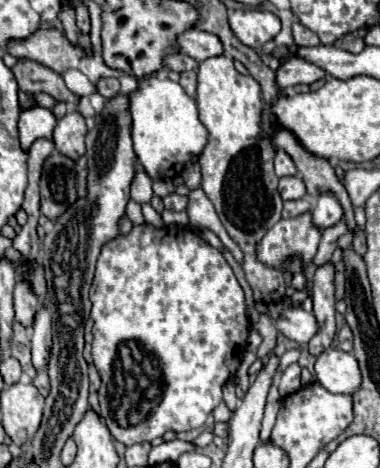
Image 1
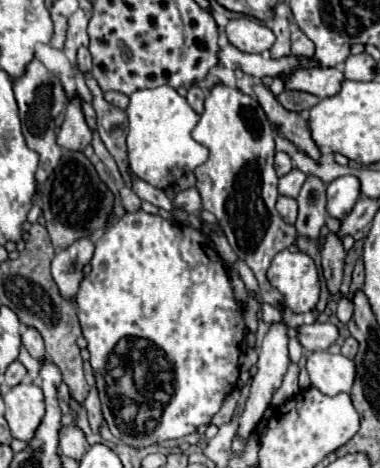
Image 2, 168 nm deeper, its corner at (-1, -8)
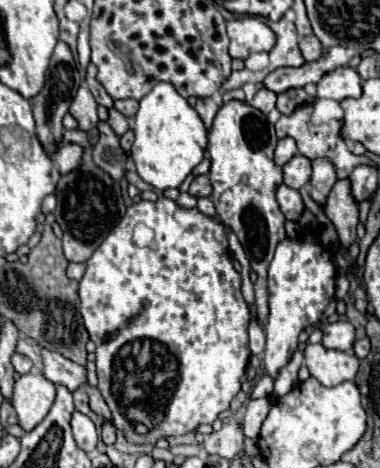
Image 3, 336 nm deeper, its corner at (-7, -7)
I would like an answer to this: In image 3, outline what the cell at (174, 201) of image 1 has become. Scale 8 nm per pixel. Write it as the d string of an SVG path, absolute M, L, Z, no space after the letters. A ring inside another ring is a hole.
M207 175L195 177L193 183L191 183L191 187L189 187L189 195L193 195L193 197L209 197L209 195L211 195L209 177L207 177Z

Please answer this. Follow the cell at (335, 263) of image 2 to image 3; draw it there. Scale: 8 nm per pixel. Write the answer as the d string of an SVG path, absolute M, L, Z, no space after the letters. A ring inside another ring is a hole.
M341 179L341 181L335 183L323 211L337 229L339 245L343 249L349 249L357 241L355 229L357 229L357 223L359 223L359 207L357 207L355 199L351 199L347 179Z

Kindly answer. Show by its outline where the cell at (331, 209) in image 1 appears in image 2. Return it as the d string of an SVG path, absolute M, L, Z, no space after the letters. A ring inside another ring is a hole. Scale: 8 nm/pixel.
M341 176L327 186L327 212L343 220L355 206L361 194L361 184L355 176Z

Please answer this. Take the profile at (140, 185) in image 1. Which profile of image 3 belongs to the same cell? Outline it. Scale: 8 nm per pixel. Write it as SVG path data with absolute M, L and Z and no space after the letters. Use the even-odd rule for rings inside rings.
M109 109L107 123L111 125L111 129L115 131L117 137L121 137L121 135L125 135L129 131L129 119L123 113L119 113L117 109Z

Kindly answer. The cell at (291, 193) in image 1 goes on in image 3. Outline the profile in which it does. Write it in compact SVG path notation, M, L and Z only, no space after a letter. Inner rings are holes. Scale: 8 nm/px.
M295 155L289 163L283 165L283 177L285 177L285 185L291 189L301 189L303 185L307 185L309 177L311 177L311 161L303 155Z

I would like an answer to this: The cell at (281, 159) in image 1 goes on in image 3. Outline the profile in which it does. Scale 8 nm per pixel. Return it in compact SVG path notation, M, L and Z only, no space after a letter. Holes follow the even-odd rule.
M279 139L277 143L277 149L275 149L275 163L279 167L283 167L285 163L289 163L293 157L297 155L297 145L293 139Z

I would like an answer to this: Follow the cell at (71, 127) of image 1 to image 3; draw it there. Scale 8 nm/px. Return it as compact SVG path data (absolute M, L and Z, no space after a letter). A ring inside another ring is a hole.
M83 85L79 87L79 91L69 107L69 113L77 119L81 131L91 131L97 125L97 121L99 121L97 119L97 101L87 87L83 87Z

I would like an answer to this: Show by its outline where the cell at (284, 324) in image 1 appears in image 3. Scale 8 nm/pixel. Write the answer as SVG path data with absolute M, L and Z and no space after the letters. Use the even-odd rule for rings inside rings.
M335 321L323 327L323 345L327 349L339 349L351 353L355 341L355 329L349 321Z

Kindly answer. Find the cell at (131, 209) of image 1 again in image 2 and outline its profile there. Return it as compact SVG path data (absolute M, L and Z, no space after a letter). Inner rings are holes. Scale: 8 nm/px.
M129 186L121 188L121 200L123 200L123 206L127 208L127 212L135 212L135 210L141 208L141 200L139 200L139 196L137 196Z

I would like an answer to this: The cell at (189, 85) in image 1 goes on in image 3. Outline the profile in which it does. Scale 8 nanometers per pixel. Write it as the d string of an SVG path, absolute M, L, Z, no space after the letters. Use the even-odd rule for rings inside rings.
M203 97L203 99L197 99L197 105L195 105L195 109L197 109L197 113L199 113L199 117L203 119L203 123L205 123L205 127L209 129L211 127L211 123L213 123L213 117L215 117L215 113L217 113L217 103L211 99L211 97Z

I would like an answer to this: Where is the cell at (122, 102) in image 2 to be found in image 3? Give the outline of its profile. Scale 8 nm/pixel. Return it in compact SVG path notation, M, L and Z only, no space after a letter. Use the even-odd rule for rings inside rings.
M117 99L115 101L115 109L121 111L123 115L127 115L129 119L135 117L135 111L139 109L139 103L135 99Z

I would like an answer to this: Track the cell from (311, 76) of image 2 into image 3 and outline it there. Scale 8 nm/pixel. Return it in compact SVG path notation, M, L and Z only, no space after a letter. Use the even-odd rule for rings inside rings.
M337 67L337 69L325 73L315 87L317 87L315 97L343 101L347 97L361 95L361 77L351 67Z

